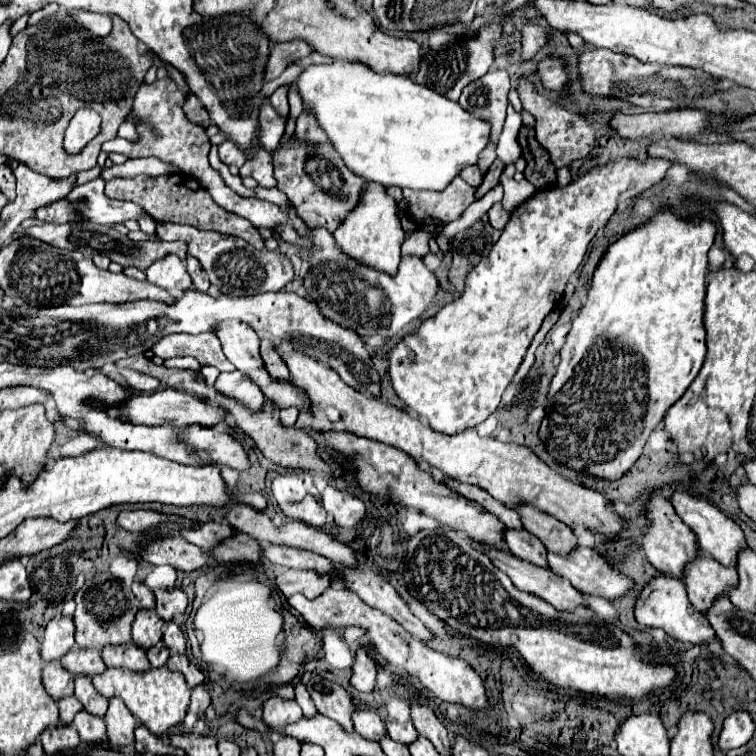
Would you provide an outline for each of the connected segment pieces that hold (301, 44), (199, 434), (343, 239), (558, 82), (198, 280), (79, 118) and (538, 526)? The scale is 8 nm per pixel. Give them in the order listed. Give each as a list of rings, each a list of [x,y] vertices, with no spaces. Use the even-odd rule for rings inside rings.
[[[290,40],[290,42],[272,44],[272,52],[270,52],[270,60],[268,60],[264,80],[268,82],[268,80],[278,78],[288,64],[292,64],[294,60],[304,58],[304,56],[308,56],[312,52],[314,52],[314,48],[304,40]]]
[[[188,426],[180,430],[180,436],[192,444],[196,450],[204,450],[210,454],[210,458],[218,464],[226,464],[234,470],[248,470],[248,454],[242,448],[242,444],[228,432],[220,432],[216,428],[200,428],[200,426]]]
[[[366,182],[364,188],[360,190],[358,204],[346,216],[344,224],[340,224],[336,228],[334,236],[336,236],[336,242],[340,244],[340,248],[348,256],[352,256],[352,258],[360,260],[362,264],[368,264],[376,270],[396,274],[396,268],[400,264],[400,246],[404,242],[404,230],[400,226],[396,200],[386,194],[386,186],[382,186],[378,182],[374,182],[374,184]]]
[[[548,58],[540,62],[538,68],[538,76],[542,80],[542,84],[552,90],[552,92],[564,92],[564,84],[566,84],[566,68],[562,60],[556,58]]]
[[[188,256],[188,274],[192,276],[194,286],[196,286],[200,292],[208,292],[208,288],[210,288],[210,280],[208,280],[204,268],[200,266],[200,262],[198,262],[196,258],[192,258],[192,256]]]
[[[82,108],[80,112],[76,112],[66,130],[66,140],[64,140],[66,152],[80,154],[84,146],[100,132],[100,124],[102,124],[102,118],[98,112],[90,108]]]
[[[526,502],[518,506],[518,514],[524,530],[540,538],[540,542],[546,546],[548,552],[570,552],[576,546],[576,538],[572,530],[554,516],[548,516],[546,512]]]

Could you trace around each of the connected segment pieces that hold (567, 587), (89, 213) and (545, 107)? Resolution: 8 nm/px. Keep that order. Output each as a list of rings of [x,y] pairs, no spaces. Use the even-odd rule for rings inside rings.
[[[472,540],[472,546],[474,546],[476,550],[480,550],[480,552],[484,552],[484,554],[492,560],[492,564],[494,564],[498,570],[502,570],[504,574],[508,574],[510,580],[514,582],[514,586],[516,586],[518,590],[528,592],[528,594],[534,594],[534,596],[546,600],[546,602],[552,604],[556,610],[568,610],[568,612],[570,612],[570,610],[576,610],[578,606],[586,606],[584,594],[578,592],[576,588],[572,588],[572,584],[568,584],[568,580],[564,580],[562,576],[552,574],[550,568],[534,566],[532,562],[520,560],[520,558],[516,558],[516,556],[510,554],[510,552],[504,552],[504,550],[498,550],[498,548],[490,548],[490,546],[486,546],[486,544],[482,544],[482,542],[476,542],[476,540]]]
[[[96,178],[88,184],[72,188],[68,194],[68,202],[72,206],[72,212],[84,220],[96,222],[96,224],[120,224],[124,220],[136,220],[144,214],[144,210],[132,202],[124,200],[110,200],[104,192],[104,180]]]
[[[524,76],[518,78],[518,94],[520,94],[520,100],[522,100],[522,106],[524,110],[528,110],[534,118],[536,118],[536,140],[542,148],[548,150],[550,158],[552,158],[552,164],[556,168],[560,166],[566,166],[570,164],[572,160],[580,160],[580,158],[586,158],[590,154],[590,150],[594,148],[596,144],[596,130],[592,130],[588,118],[580,112],[570,112],[566,108],[562,108],[558,102],[538,94],[534,90],[534,82],[526,80]]]

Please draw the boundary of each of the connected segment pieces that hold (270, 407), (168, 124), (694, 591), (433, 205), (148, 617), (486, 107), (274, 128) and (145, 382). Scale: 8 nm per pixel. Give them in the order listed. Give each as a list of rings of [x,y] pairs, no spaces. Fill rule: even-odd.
[[[208,386],[206,394],[202,398],[208,400],[208,402],[214,402],[214,404],[220,404],[222,408],[228,408],[228,412],[236,420],[236,426],[256,442],[256,446],[260,448],[260,452],[268,460],[272,460],[272,462],[276,462],[284,468],[304,468],[304,470],[314,470],[314,472],[328,470],[328,468],[324,468],[324,464],[320,464],[320,460],[316,460],[316,440],[304,428],[278,424],[278,418],[274,418],[276,406],[274,406],[272,400],[266,400],[260,410],[250,410],[244,404],[240,404],[238,400],[232,400],[232,398],[216,392],[214,386]]]
[[[164,78],[164,80],[156,80],[152,86],[142,84],[136,98],[134,98],[134,114],[142,118],[142,122],[138,124],[138,132],[140,132],[140,142],[136,144],[128,144],[128,140],[116,138],[110,142],[104,142],[102,150],[106,154],[112,152],[120,152],[128,158],[144,158],[144,156],[156,156],[168,164],[174,164],[176,168],[180,168],[184,174],[192,176],[194,180],[200,182],[202,188],[206,188],[210,192],[210,196],[216,200],[218,206],[226,208],[228,212],[234,212],[238,216],[248,218],[256,228],[264,226],[274,230],[278,224],[286,224],[288,216],[284,216],[284,212],[270,202],[258,200],[258,198],[242,198],[236,192],[232,192],[230,188],[226,188],[226,184],[222,182],[220,174],[216,170],[212,170],[212,166],[208,164],[208,150],[210,150],[210,140],[204,128],[188,122],[188,118],[182,112],[182,104],[184,104],[184,92],[176,86],[176,82],[172,78]]]
[[[700,552],[696,560],[690,560],[684,566],[682,578],[688,590],[688,600],[704,614],[712,606],[712,600],[728,590],[728,584],[736,584],[736,568],[718,564],[712,556]]]
[[[456,178],[442,192],[404,188],[404,198],[408,202],[410,216],[432,216],[448,224],[460,218],[468,204],[474,202],[474,192],[476,188],[468,186],[462,178]]]
[[[140,608],[132,622],[134,644],[138,644],[144,650],[156,646],[162,640],[162,626],[164,626],[164,620],[160,620],[160,616],[156,616],[156,610]]]
[[[490,70],[486,76],[470,82],[460,96],[460,106],[468,108],[474,116],[480,116],[482,120],[488,120],[492,124],[492,144],[488,146],[488,152],[480,158],[480,170],[486,172],[486,168],[496,158],[494,144],[498,142],[498,136],[502,132],[504,120],[506,120],[506,106],[508,106],[508,90],[510,90],[510,78],[506,70]]]
[[[264,104],[264,108],[260,110],[260,142],[268,152],[272,152],[272,148],[278,146],[286,122],[288,116],[280,116],[272,104]]]
[[[122,368],[120,374],[134,392],[154,392],[160,386],[158,378],[148,376],[144,372],[138,372],[138,370],[132,370],[132,368]]]

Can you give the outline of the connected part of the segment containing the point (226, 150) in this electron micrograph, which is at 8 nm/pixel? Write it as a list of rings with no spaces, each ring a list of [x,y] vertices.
[[[226,140],[226,142],[222,142],[220,146],[218,146],[218,156],[220,156],[220,160],[224,162],[224,164],[234,164],[234,166],[242,166],[246,160],[244,160],[244,152],[240,152],[240,148],[236,148],[230,140]]]

